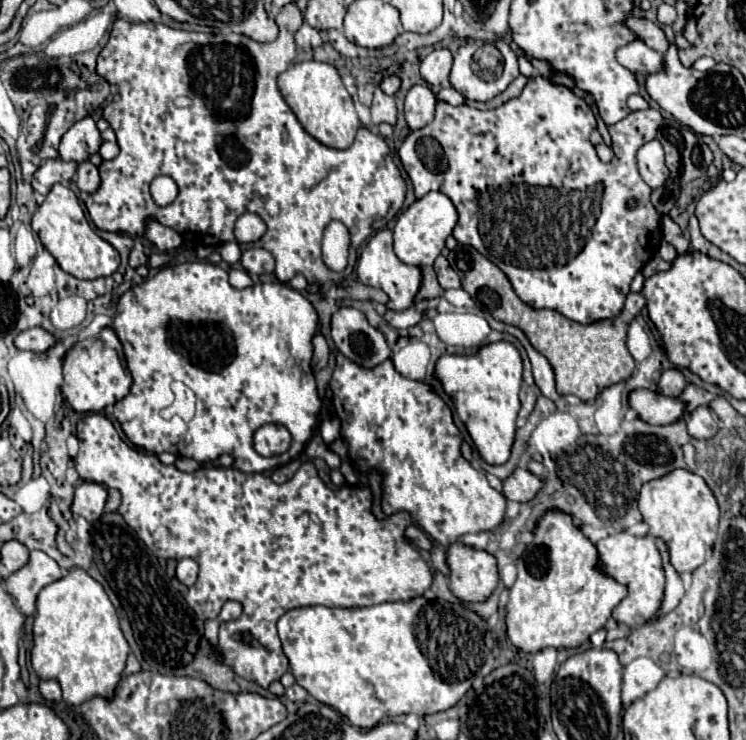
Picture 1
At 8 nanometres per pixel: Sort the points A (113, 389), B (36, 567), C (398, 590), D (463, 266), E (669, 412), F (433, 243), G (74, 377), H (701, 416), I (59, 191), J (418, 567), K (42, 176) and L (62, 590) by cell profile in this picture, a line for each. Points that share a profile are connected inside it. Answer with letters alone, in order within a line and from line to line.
A G
B
C J
D
E
F
H
I
K
L

